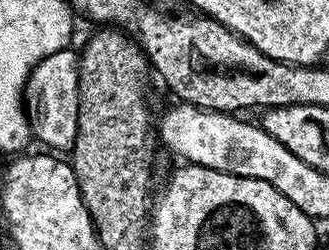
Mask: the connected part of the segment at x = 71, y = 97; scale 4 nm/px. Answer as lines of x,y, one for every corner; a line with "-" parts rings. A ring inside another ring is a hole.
65,49
46,57
33,69
26,88
26,110
33,136
56,153
71,152
78,133
80,69
77,52

